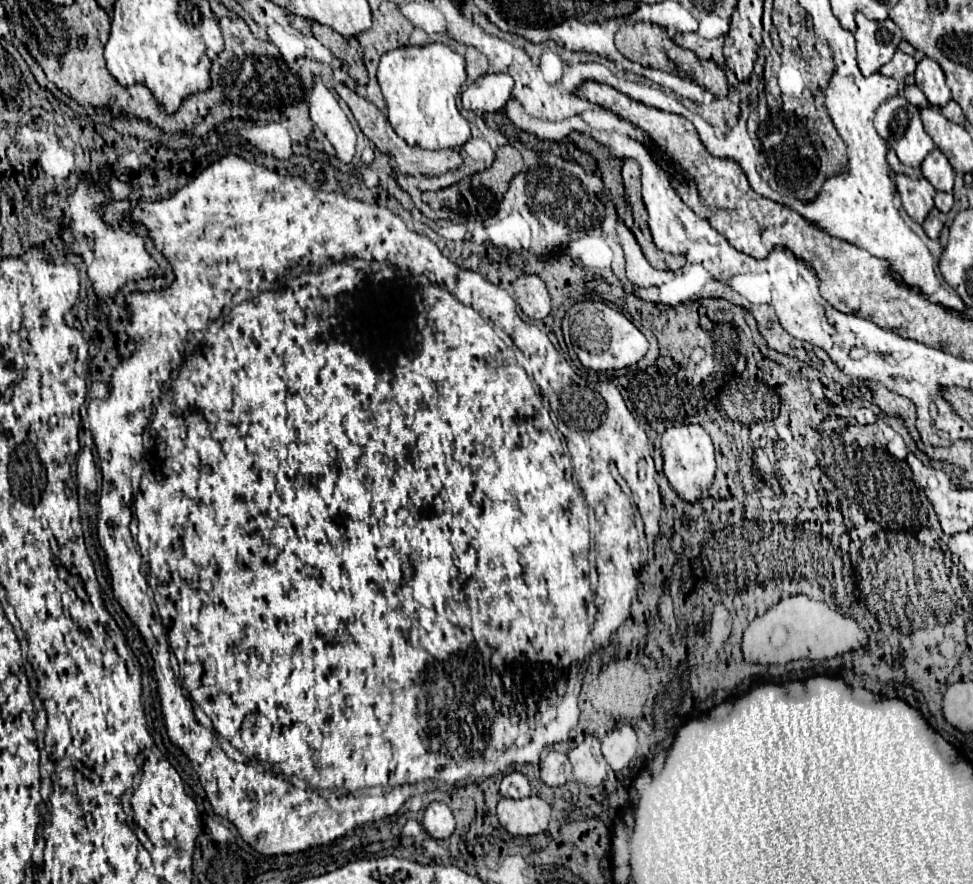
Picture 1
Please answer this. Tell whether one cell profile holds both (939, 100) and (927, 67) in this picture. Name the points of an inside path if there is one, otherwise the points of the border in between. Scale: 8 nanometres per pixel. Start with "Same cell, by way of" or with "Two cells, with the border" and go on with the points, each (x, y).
Same cell, by way of (937, 99)

